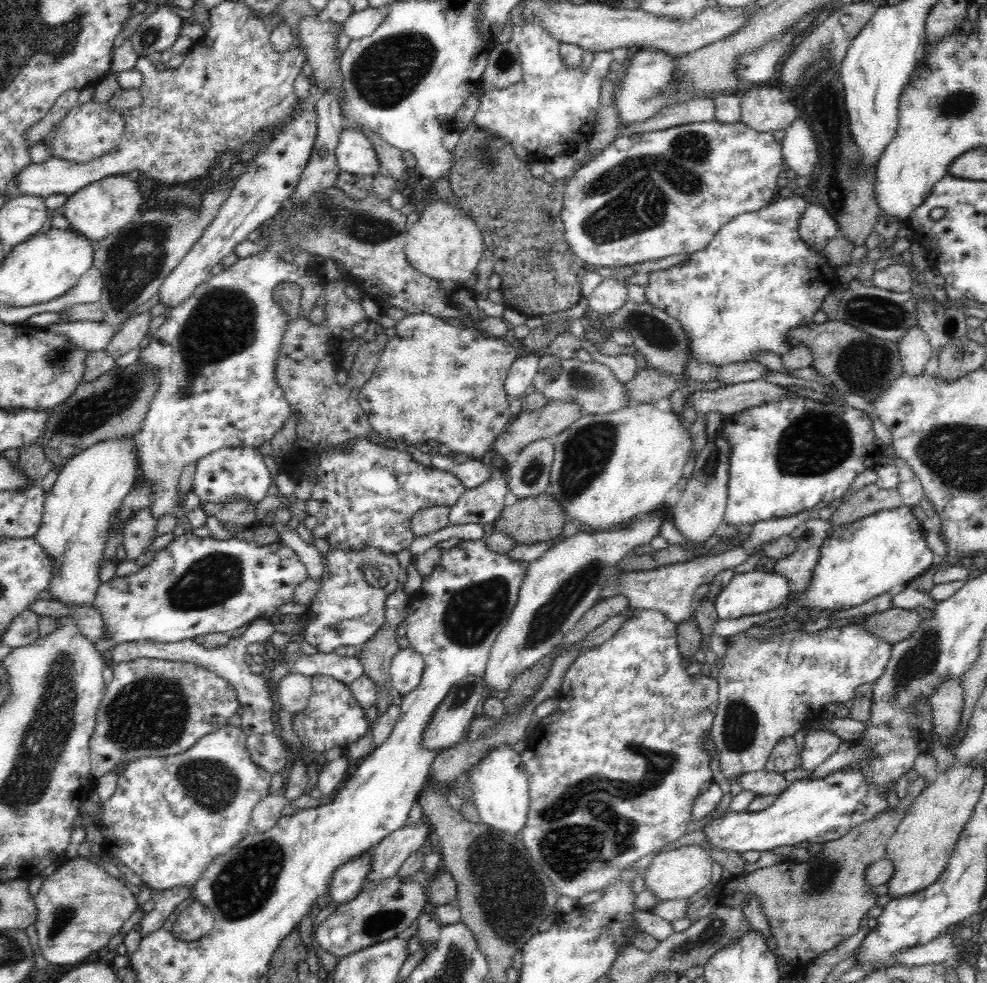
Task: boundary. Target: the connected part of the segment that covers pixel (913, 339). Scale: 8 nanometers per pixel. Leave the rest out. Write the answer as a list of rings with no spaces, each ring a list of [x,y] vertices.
[[[919,326],[912,327],[898,343],[903,370],[910,376],[923,375],[926,363],[935,354],[924,331]]]

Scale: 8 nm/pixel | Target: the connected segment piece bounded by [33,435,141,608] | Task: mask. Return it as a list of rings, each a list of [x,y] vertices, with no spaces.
[[[134,435],[97,442],[76,454],[60,469],[54,487],[45,494],[43,522],[33,537],[44,553],[52,557],[54,578],[47,590],[54,595],[52,600],[55,602],[62,602],[65,606],[93,607],[102,584],[98,574],[110,524],[140,470]]]

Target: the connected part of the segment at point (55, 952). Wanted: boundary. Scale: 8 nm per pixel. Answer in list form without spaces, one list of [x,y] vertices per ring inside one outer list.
[[[78,856],[62,860],[57,864],[55,872],[45,877],[33,898],[37,908],[35,930],[38,932],[38,946],[44,959],[56,967],[75,965],[77,962],[81,963],[88,955],[107,947],[111,938],[121,932],[122,924],[138,909],[136,898],[119,878],[110,876],[95,861]]]

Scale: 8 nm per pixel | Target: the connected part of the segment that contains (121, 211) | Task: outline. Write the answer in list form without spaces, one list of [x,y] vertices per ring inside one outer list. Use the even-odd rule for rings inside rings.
[[[128,174],[120,176],[108,176],[102,180],[96,180],[78,192],[67,198],[63,204],[63,214],[70,222],[71,230],[79,232],[88,240],[96,242],[111,238],[115,232],[124,228],[140,208],[140,191],[136,180],[130,179]]]

